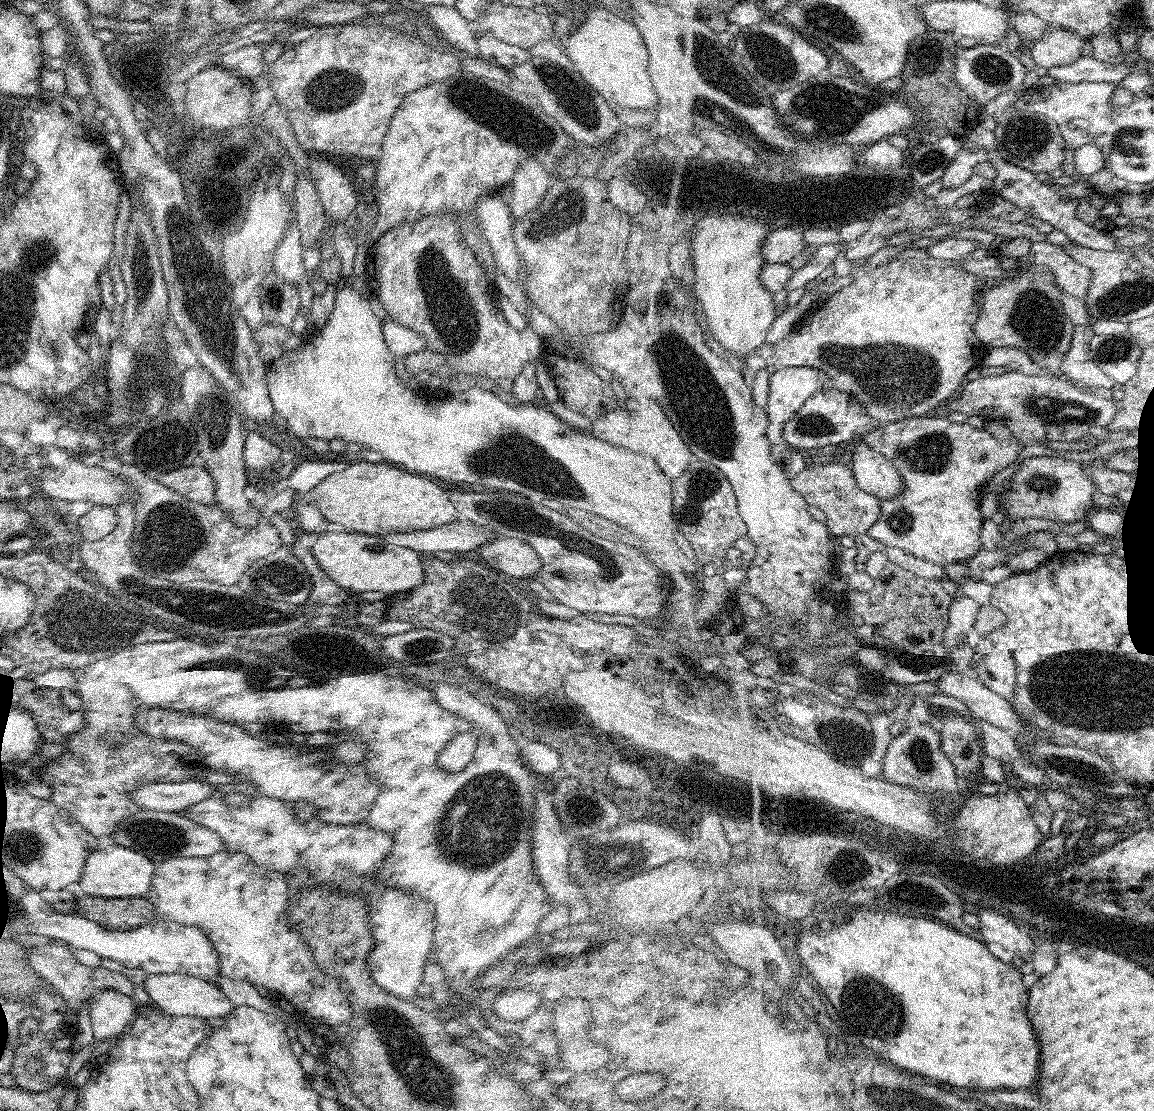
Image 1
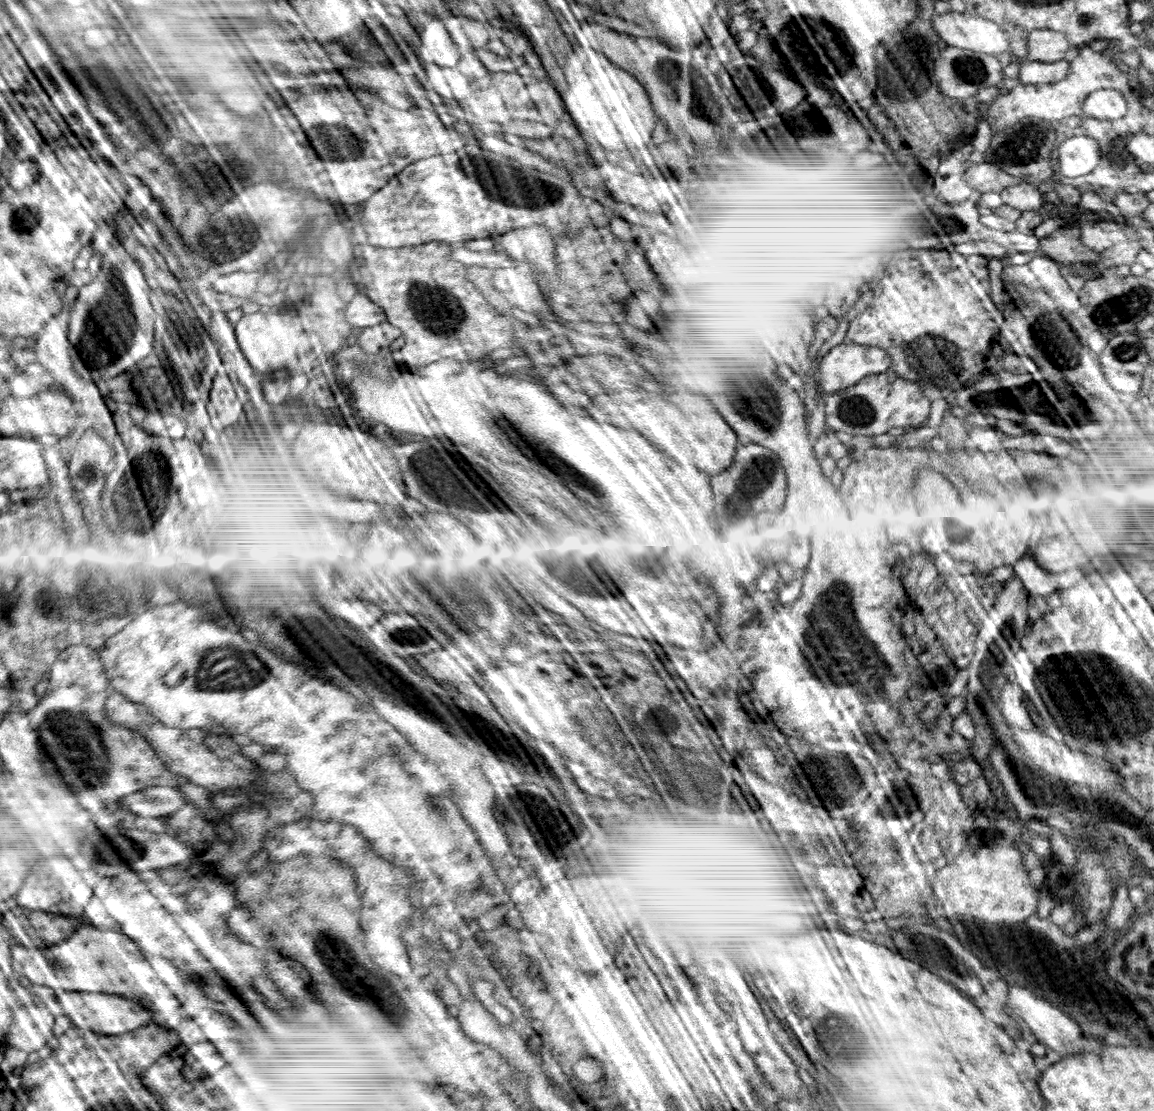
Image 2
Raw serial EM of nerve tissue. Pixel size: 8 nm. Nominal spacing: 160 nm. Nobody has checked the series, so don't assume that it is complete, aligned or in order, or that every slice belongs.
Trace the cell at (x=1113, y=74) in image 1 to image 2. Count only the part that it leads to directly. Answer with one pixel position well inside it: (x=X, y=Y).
(x=1029, y=73)

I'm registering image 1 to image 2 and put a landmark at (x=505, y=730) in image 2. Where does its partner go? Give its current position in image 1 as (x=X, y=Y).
(x=558, y=716)

